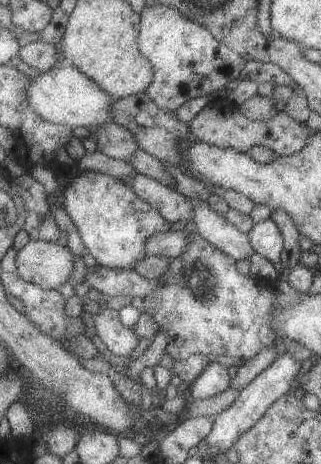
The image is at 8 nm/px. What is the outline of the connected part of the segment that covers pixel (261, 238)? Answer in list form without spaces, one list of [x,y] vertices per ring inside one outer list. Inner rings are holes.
[[[271,217],[252,226],[249,242],[252,244],[255,253],[260,253],[262,257],[268,259],[274,265],[274,269],[279,273],[278,280],[284,278],[285,270],[281,261],[284,237]]]

